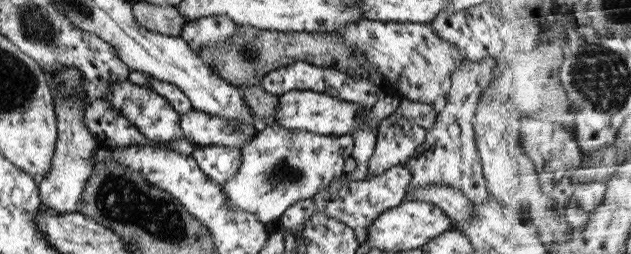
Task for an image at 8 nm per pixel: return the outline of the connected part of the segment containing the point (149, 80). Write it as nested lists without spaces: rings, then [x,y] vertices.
[[[130,71],[126,79],[135,85],[139,85],[139,87],[146,87],[155,93],[161,94],[179,115],[183,115],[192,109],[187,96],[175,85],[159,81],[140,71]]]

